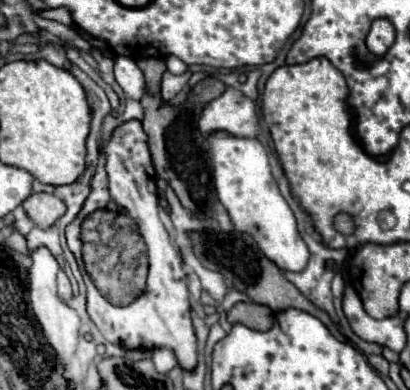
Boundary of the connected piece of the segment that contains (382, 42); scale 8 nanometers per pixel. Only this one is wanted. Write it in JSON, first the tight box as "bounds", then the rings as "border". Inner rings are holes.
{"bounds":[366,18,394,58],"border":[[[384,18],[374,20],[370,26],[370,32],[366,36],[368,52],[382,58],[392,44],[394,44],[394,26],[390,26],[390,22],[386,22]]]}

